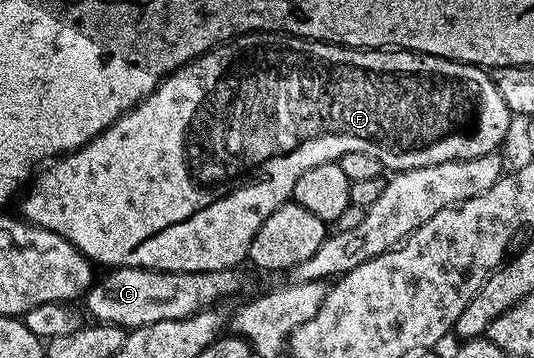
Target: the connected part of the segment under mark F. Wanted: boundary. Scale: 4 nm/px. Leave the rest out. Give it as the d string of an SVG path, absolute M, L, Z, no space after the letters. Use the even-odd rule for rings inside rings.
M253 31L241 34L231 42L225 42L179 66L173 74L161 80L154 92L146 96L133 110L128 110L114 124L110 124L96 138L82 148L73 150L49 161L44 170L31 179L30 185L19 199L23 221L41 226L65 238L97 267L146 268L162 272L214 272L239 267L248 257L250 240L266 224L266 216L274 212L283 202L289 201L294 192L294 184L304 175L306 168L317 164L339 162L346 152L367 152L382 160L389 171L399 172L437 166L447 162L474 160L478 156L497 153L512 126L514 115L506 108L506 100L498 93L487 69L471 66L469 62L451 62L449 58L439 58L433 54L418 54L414 50L399 48L349 48L330 42L318 42L307 38L295 38L280 32ZM128 180L144 180L142 184L128 184ZM24 213L24 214L23 214ZM148 214L148 218L144 218Z

